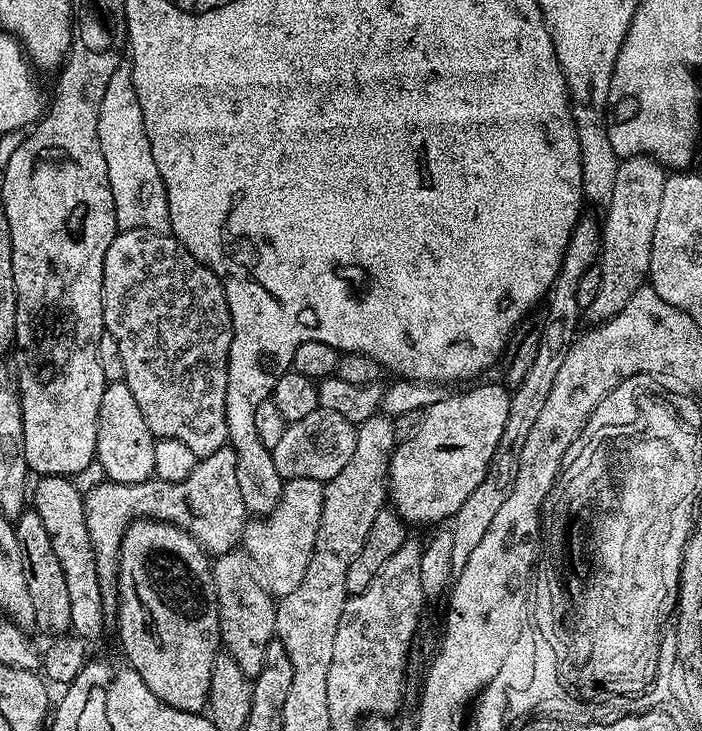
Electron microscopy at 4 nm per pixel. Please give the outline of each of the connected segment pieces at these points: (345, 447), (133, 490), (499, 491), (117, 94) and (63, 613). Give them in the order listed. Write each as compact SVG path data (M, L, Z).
M318 410L314 414L306 414L298 422L288 425L286 434L278 441L278 446L270 449L274 458L274 466L278 474L284 480L294 478L314 478L321 482L327 482L335 478L350 462L354 455L356 445L356 428L342 414L334 414Z
M230 446L214 450L214 454L197 459L190 478L182 482L166 482L151 479L141 484L115 484L105 478L90 491L83 493L86 530L94 552L94 566L100 594L104 599L105 613L116 611L118 589L116 576L120 573L120 543L124 531L133 520L165 520L177 524L199 542L205 552L213 557L239 549L244 530L250 523L250 513L242 502L242 490L238 490L238 466L236 451Z
M581 218L574 226L572 237L564 251L562 266L558 266L558 274L552 283L552 291L546 297L548 312L546 311L544 316L542 342L538 342L538 354L534 354L534 362L530 362L530 370L526 370L526 378L522 378L522 382L517 388L511 389L510 415L506 418L506 427L502 430L502 439L498 442L498 450L494 450L494 458L490 458L486 478L482 478L482 482L478 482L478 486L471 492L470 498L466 498L466 502L462 502L462 506L450 521L452 537L454 538L453 573L459 574L466 566L466 562L470 562L470 554L474 554L478 542L482 542L482 538L486 535L486 530L490 530L490 522L494 522L499 508L506 502L506 498L510 498L510 490L514 490L514 482L518 478L518 462L522 458L522 446L526 446L526 437L530 435L530 429L533 428L534 421L537 420L538 414L546 402L546 397L549 396L550 389L554 386L554 378L558 374L558 369L562 367L562 358L566 358L568 347L572 345L572 341L578 335L576 323L579 322L580 316L582 320L582 309L578 306L578 281L582 278L582 274L586 274L586 270L590 270L597 263L600 255L601 231L602 224L599 219Z
M121 62L110 82L106 82L106 94L102 94L98 110L98 142L102 146L102 158L106 158L106 174L114 194L117 229L171 233L166 186L154 162L150 138L146 138L146 122L142 122L142 106L138 106L131 63Z
M25 510L15 517L16 541L22 554L22 566L26 574L26 586L30 586L30 599L34 602L34 618L39 631L49 632L49 637L62 636L71 629L70 593L66 590L66 578L62 574L62 565L50 546L50 534L42 526L42 518L34 510Z

